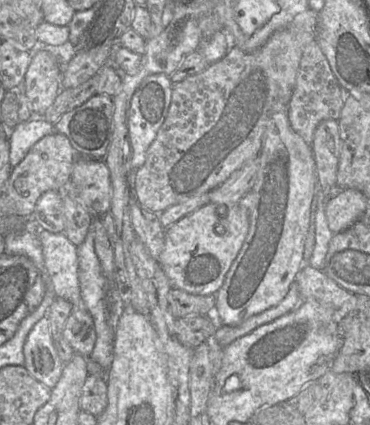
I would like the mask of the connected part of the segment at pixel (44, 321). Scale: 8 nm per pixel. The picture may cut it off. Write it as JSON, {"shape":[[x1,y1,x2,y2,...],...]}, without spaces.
{"shape":[[47,317,41,318,29,332,23,354,26,370,51,390,59,381,65,364,55,349]]}

